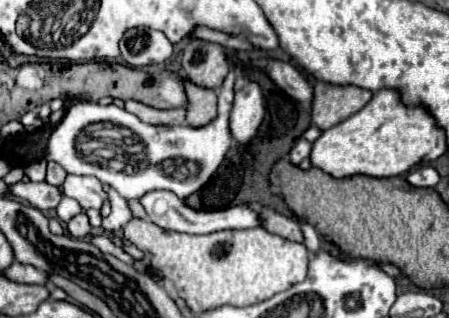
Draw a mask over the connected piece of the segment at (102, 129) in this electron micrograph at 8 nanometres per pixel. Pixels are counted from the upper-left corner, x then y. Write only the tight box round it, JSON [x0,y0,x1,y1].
[46,69,234,199]

